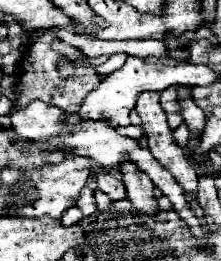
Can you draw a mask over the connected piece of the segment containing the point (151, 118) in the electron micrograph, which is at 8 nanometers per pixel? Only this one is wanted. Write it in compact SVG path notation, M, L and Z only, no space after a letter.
M141 93L135 109L143 121L149 151L153 151L153 157L171 171L171 175L177 179L177 183L181 183L185 193L197 193L195 167L173 139L171 127L167 123L167 113L159 105L159 93Z

